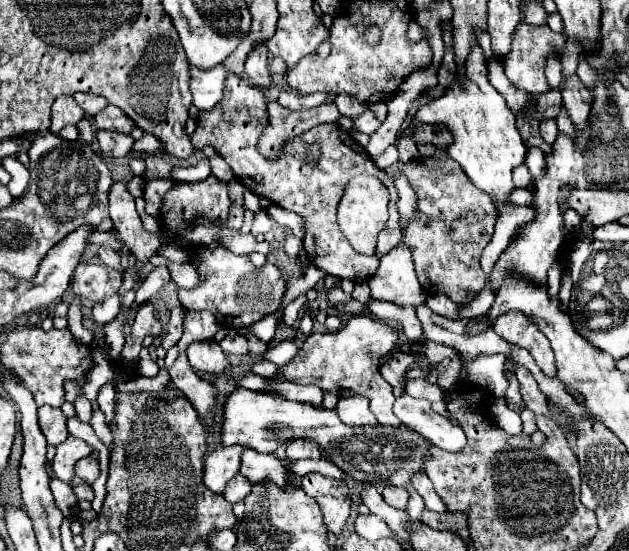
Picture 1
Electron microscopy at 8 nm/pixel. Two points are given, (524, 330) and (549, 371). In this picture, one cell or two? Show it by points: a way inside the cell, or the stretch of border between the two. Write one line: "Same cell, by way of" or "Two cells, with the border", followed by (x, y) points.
Same cell, by way of (537, 351)

